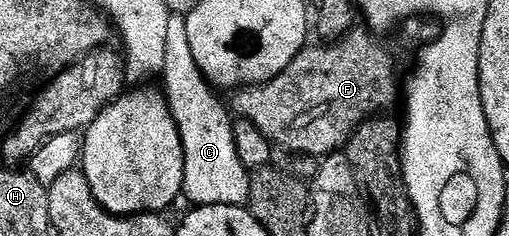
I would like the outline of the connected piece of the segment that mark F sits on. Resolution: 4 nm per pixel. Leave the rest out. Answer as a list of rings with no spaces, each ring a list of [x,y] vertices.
[[[351,30],[347,36],[333,42],[323,43],[322,48],[307,46],[294,61],[274,80],[266,84],[255,84],[235,91],[233,111],[241,119],[252,122],[260,134],[268,137],[271,145],[285,148],[288,152],[301,152],[303,156],[325,157],[328,150],[345,145],[350,133],[361,121],[379,114],[389,113],[390,107],[400,100],[400,80],[394,73],[394,60],[382,44],[373,40],[369,31]]]

